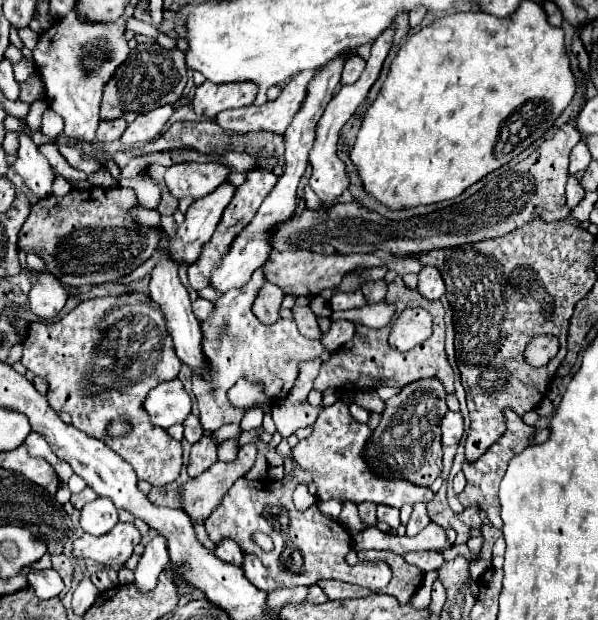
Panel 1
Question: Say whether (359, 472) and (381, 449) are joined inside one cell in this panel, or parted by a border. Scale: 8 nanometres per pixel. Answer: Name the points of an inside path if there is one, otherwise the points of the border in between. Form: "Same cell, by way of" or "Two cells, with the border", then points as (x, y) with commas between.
Two cells, with the border (372, 431), (371, 440), (368, 440), (367, 446), (364, 448), (364, 458), (367, 460), (368, 466), (371, 466), (371, 469), (381, 477), (407, 480)

